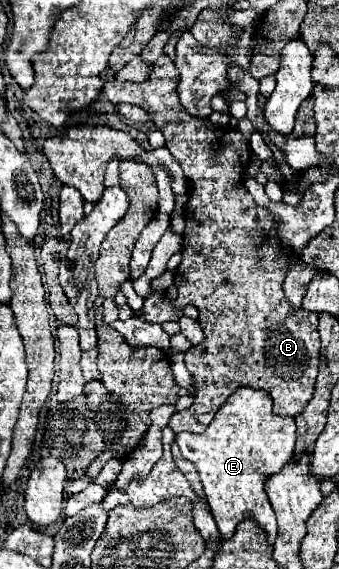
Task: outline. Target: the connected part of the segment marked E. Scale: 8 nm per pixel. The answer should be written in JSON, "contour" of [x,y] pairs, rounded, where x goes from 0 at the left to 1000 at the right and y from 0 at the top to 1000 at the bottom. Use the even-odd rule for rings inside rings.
{"contour":[[[708,678],[673,703],[667,710],[637,724],[631,738],[596,763],[560,763],[560,759],[531,759],[519,766],[519,777],[531,784],[531,794],[549,808],[560,808],[596,844],[602,868],[619,886],[619,900],[637,914],[637,924],[649,931],[655,946],[684,946],[696,924],[720,914],[749,914],[755,921],[773,924],[785,935],[785,949],[796,960],[814,953],[814,907],[802,896],[802,886],[791,882],[779,851],[802,833],[820,833],[867,801],[867,780],[873,780],[873,745],[867,735],[826,735],[802,724],[802,699],[749,682]]]}

